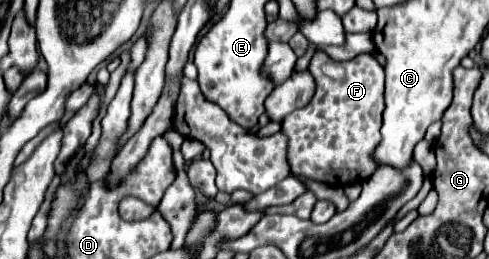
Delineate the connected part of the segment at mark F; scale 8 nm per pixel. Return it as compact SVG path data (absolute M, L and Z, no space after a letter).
M324 51L314 53L308 69L316 79L316 93L306 107L292 111L282 121L282 131L288 137L288 163L294 175L322 181L332 187L346 187L350 183L364 183L378 169L378 163L374 161L372 153L382 139L380 127L384 111L384 69L370 53L362 53L352 61L336 63L342 69L340 77L328 77L326 73L322 73L322 63L330 61L332 59Z

